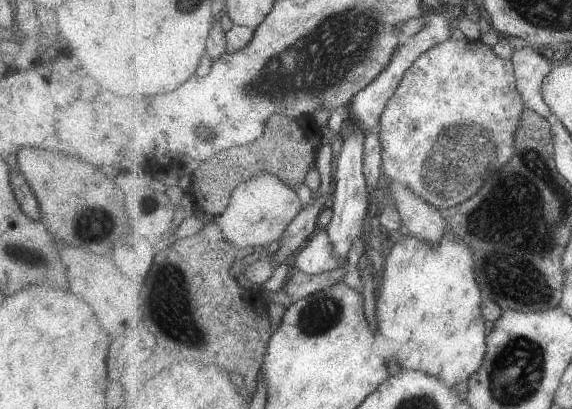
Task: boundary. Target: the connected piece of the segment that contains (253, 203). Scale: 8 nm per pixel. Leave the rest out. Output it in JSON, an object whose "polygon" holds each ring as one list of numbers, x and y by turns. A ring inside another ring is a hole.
{"polygon":[[262,172,248,181,242,182,230,196,230,203,215,222,224,230,224,238,242,251,250,251,253,246,265,246,281,240,289,225,304,209,303,201,296,191,277,175]]}

